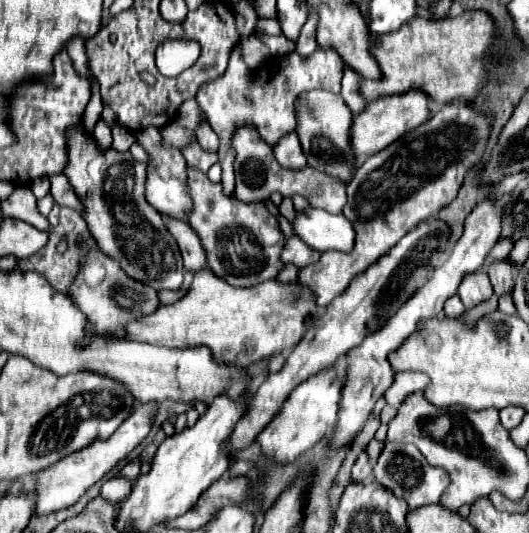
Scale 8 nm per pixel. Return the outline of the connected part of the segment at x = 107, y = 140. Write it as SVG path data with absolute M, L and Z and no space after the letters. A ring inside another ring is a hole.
M101 118L97 120L95 128L93 128L93 136L99 142L99 148L109 148L111 146L111 128L107 126L107 122Z

